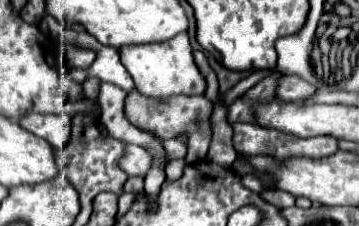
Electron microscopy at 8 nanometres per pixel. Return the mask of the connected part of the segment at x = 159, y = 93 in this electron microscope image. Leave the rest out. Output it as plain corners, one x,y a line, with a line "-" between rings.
178,33
174,39
162,43
144,43
138,47
120,47
120,61
130,73
136,89
148,97
164,99
170,95
202,95
206,89
206,81
200,75
192,47
186,33

